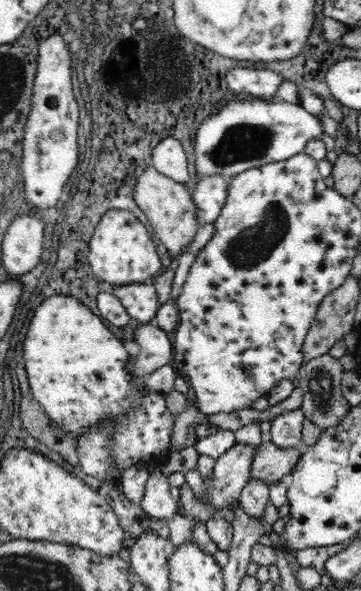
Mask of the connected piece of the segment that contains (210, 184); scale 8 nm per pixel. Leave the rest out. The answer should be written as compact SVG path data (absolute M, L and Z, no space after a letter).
M221 174L205 176L201 182L195 184L193 190L193 202L195 202L195 216L197 224L203 228L205 224L213 224L227 200L227 192L231 186L231 178L225 178Z

